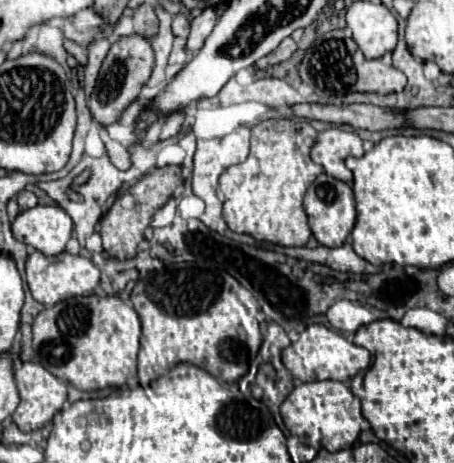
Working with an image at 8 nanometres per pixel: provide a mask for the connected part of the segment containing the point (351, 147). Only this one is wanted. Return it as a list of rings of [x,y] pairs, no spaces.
[[[328,128],[318,134],[316,144],[310,150],[310,158],[324,166],[326,174],[352,184],[352,172],[344,166],[346,156],[362,156],[362,138],[356,132],[346,132],[340,128]]]

